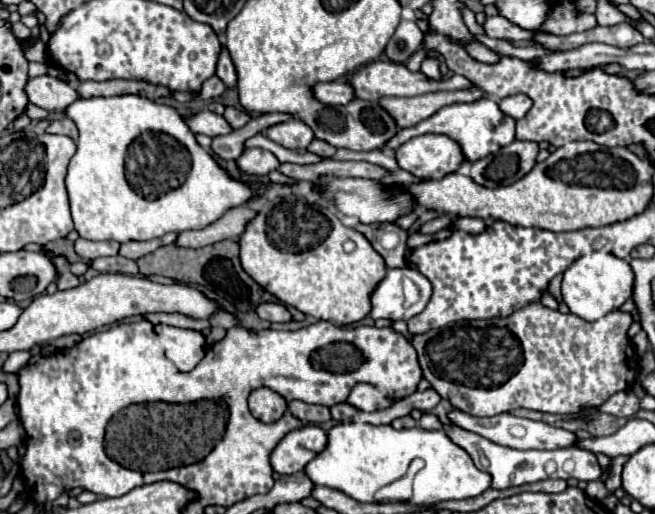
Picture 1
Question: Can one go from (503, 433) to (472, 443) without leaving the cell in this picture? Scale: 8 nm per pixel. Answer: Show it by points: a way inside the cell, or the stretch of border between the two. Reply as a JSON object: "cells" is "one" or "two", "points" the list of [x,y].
{"cells":"two","points":[[451,424],[480,434],[480,436],[496,444],[508,446],[508,448],[555,450],[556,448],[571,448],[577,444]]}

